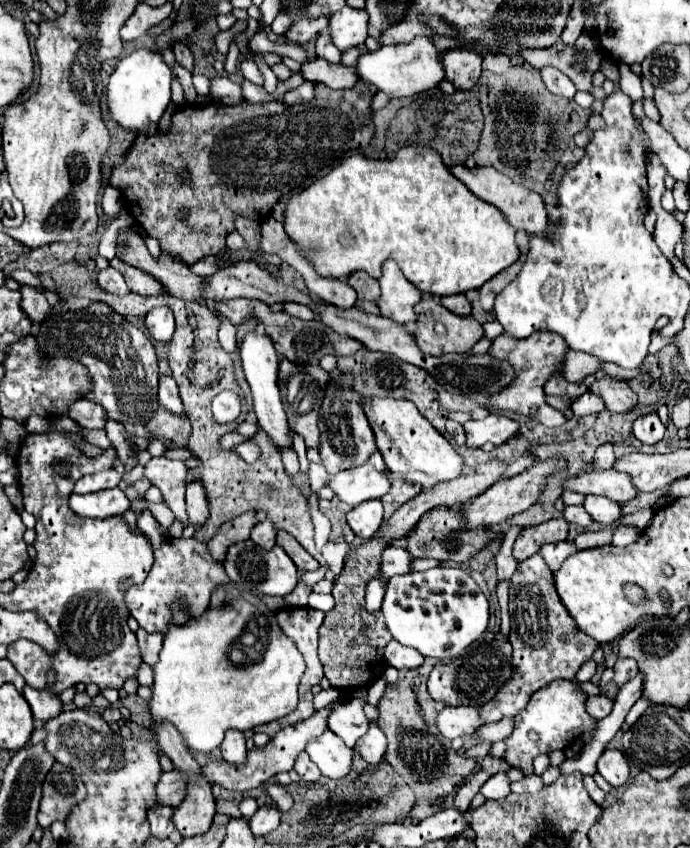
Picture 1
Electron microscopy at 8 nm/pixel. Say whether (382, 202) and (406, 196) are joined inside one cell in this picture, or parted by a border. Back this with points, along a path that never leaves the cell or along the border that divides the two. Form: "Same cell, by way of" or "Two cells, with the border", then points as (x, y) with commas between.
Same cell, by way of (396, 193)

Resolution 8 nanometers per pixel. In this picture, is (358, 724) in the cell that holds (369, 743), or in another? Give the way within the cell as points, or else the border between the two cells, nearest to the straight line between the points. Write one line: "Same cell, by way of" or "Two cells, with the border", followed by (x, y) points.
Two cells, with the border (353, 748), (356, 745), (356, 742), (360, 738), (362, 738), (362, 736), (364, 736), (365, 733), (368, 733), (371, 721)

